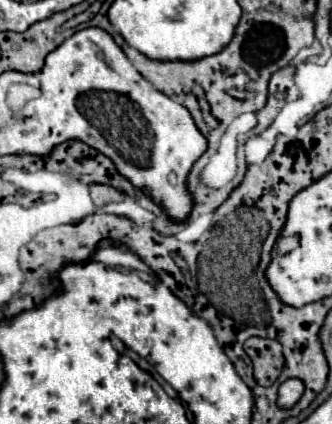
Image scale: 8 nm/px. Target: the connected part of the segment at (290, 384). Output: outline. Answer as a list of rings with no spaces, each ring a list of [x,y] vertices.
[[[286,380],[282,386],[280,386],[280,390],[278,390],[278,394],[280,394],[280,406],[284,406],[284,408],[288,408],[288,406],[294,406],[298,400],[300,400],[300,394],[304,392],[304,386],[302,386],[302,382],[300,380]]]

